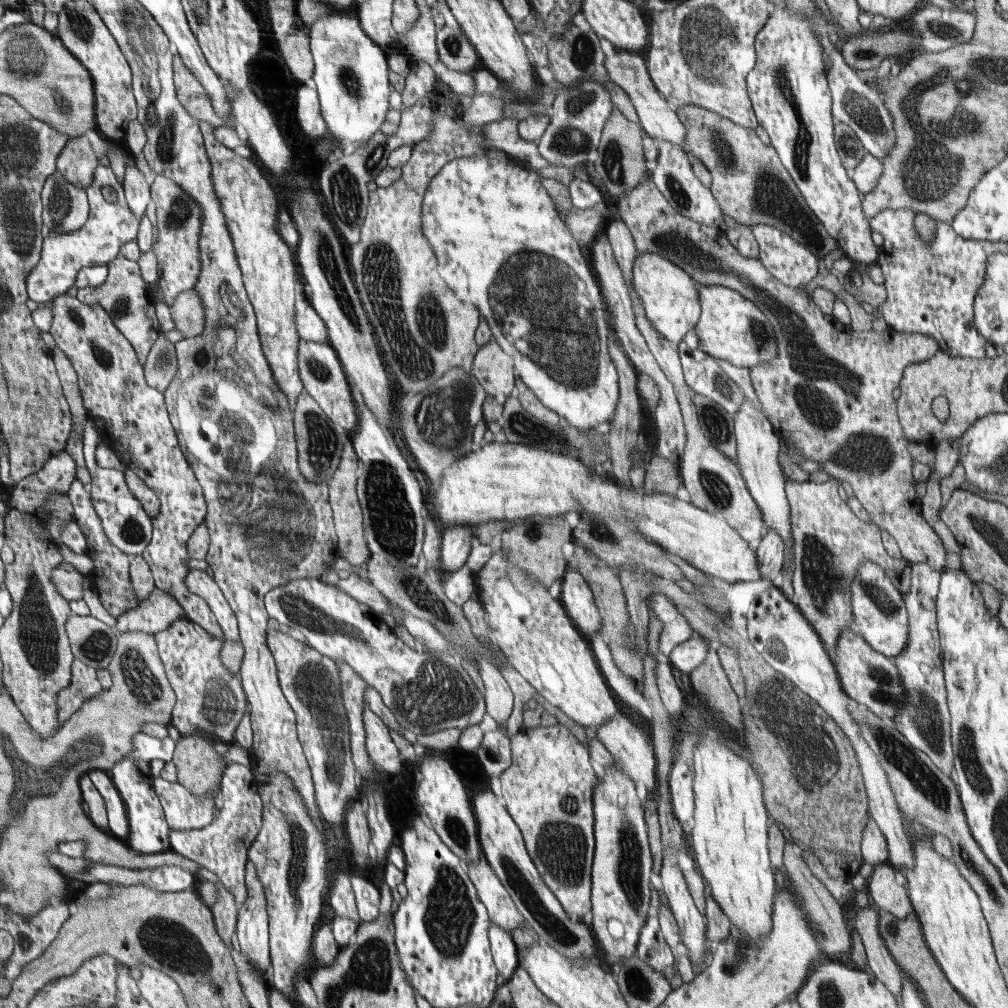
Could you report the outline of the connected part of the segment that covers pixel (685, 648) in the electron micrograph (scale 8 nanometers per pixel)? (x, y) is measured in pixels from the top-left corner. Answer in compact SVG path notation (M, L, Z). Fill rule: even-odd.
M698 635L675 646L669 654L668 662L682 673L690 674L698 669L709 655L707 642Z

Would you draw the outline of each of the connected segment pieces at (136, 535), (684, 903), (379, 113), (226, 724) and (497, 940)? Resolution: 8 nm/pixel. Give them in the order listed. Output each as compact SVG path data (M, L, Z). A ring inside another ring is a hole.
M87 418L86 430L83 436L83 455L86 468L90 473L92 482L87 485L91 493L93 505L102 520L104 532L108 540L112 541L119 549L128 554L140 554L150 544L152 539L152 517L148 516L143 508L143 503L128 488L126 473L110 468L100 468L93 457L94 451L99 446L99 439L104 436L92 418Z
M663 850L662 892L668 898L670 910L677 922L680 940L687 950L692 965L701 965L706 953L707 937L703 914L695 906L695 900L688 890L687 880L678 865L678 851Z
M356 7L343 12L343 10L331 9L326 16L319 18L308 26L310 36L311 53L314 54L314 75L311 82L318 93L322 118L327 124L327 134L338 144L338 151L349 154L367 143L375 132L381 130L388 110L388 94L390 94L390 82L388 82L388 64L386 54L372 38L363 31L357 16Z
M189 618L177 620L166 631L157 632L155 641L159 657L163 662L164 672L177 700L172 709L170 724L175 726L181 735L208 735L229 745L233 743L240 719L248 710L248 700L240 678L232 675L220 661L220 650L222 650L224 641L211 636L211 633Z
M497 924L491 925L491 949L494 951L495 964L499 966L500 974L504 975L508 982L511 974L519 967L519 952L511 934L498 928Z

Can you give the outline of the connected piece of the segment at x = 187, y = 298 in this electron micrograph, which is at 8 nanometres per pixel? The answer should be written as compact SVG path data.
M193 288L181 292L169 310L175 329L180 331L184 339L194 338L206 328L203 301Z

